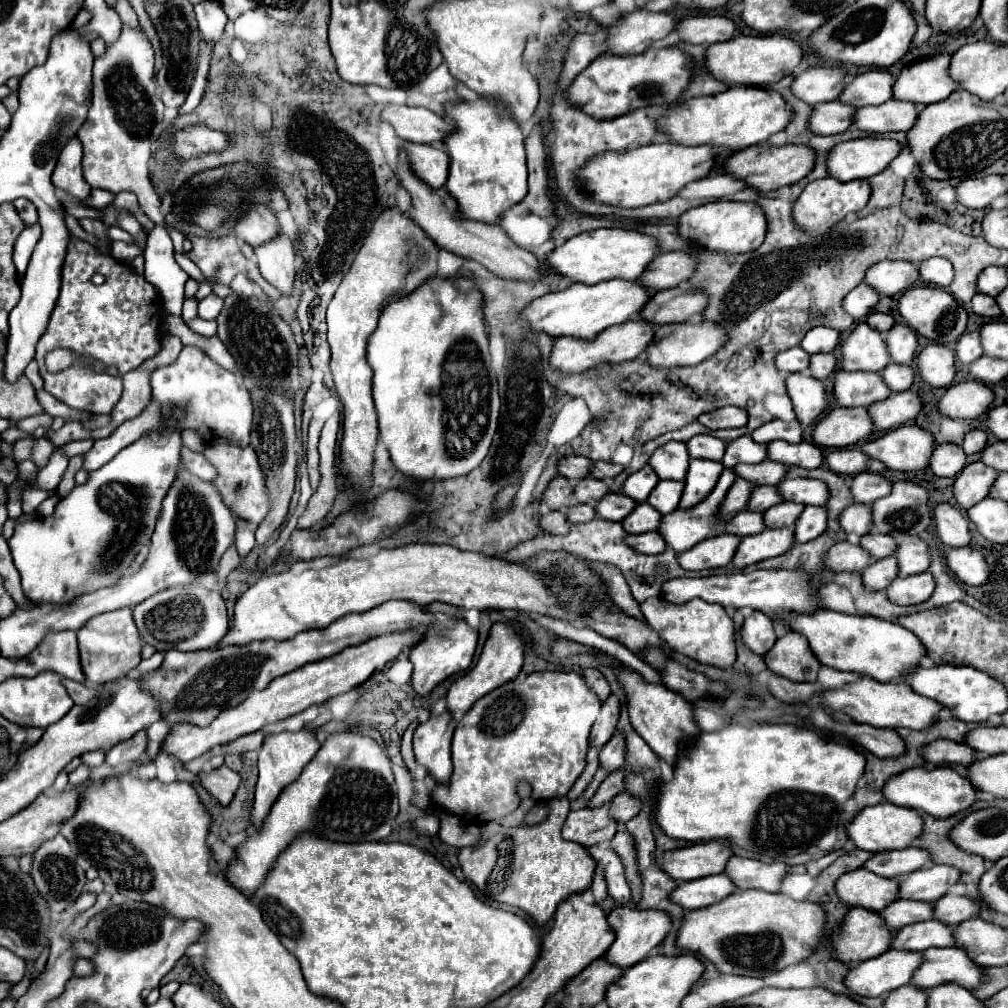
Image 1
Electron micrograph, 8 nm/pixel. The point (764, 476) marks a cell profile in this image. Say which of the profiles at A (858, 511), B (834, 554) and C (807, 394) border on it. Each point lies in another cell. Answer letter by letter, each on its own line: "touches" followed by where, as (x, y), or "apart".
A: apart
B: apart
C: apart

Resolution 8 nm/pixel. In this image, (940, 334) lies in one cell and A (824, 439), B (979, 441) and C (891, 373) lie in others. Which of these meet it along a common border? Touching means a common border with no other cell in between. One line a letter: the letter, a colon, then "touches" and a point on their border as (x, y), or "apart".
A: apart
B: apart
C: apart

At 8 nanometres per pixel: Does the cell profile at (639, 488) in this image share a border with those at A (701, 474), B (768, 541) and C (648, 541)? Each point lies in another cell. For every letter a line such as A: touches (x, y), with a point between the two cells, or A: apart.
A: apart
B: apart
C: apart

